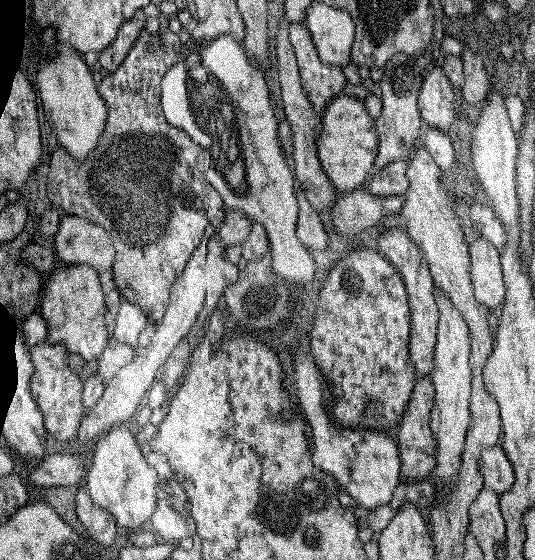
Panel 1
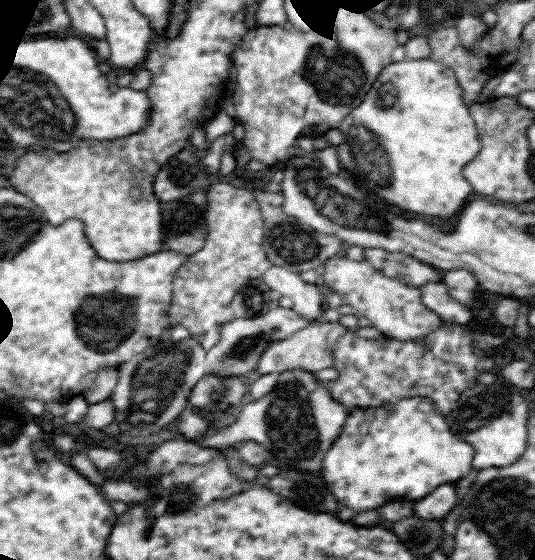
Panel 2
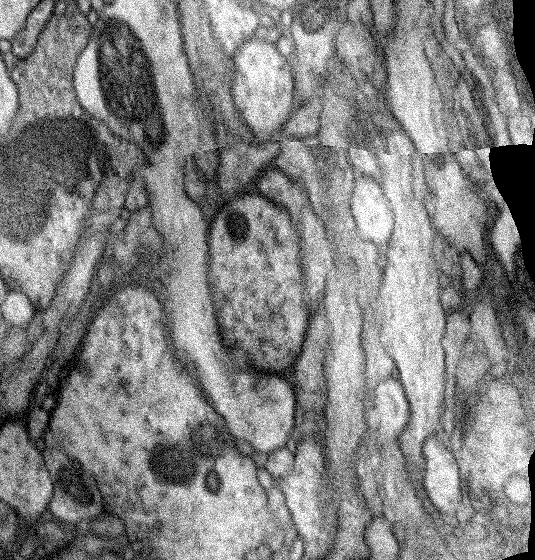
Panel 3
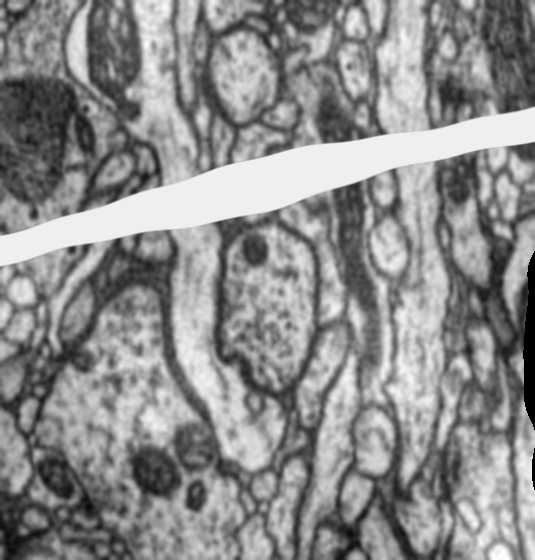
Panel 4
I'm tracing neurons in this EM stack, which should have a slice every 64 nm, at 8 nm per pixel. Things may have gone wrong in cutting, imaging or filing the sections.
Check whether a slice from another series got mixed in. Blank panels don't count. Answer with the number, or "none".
2

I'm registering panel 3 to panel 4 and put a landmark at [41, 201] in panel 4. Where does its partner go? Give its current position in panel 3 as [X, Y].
[32, 242]

